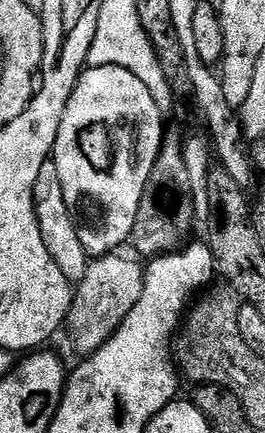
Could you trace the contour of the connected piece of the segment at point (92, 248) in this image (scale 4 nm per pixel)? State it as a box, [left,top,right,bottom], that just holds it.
[52,66,164,256]

